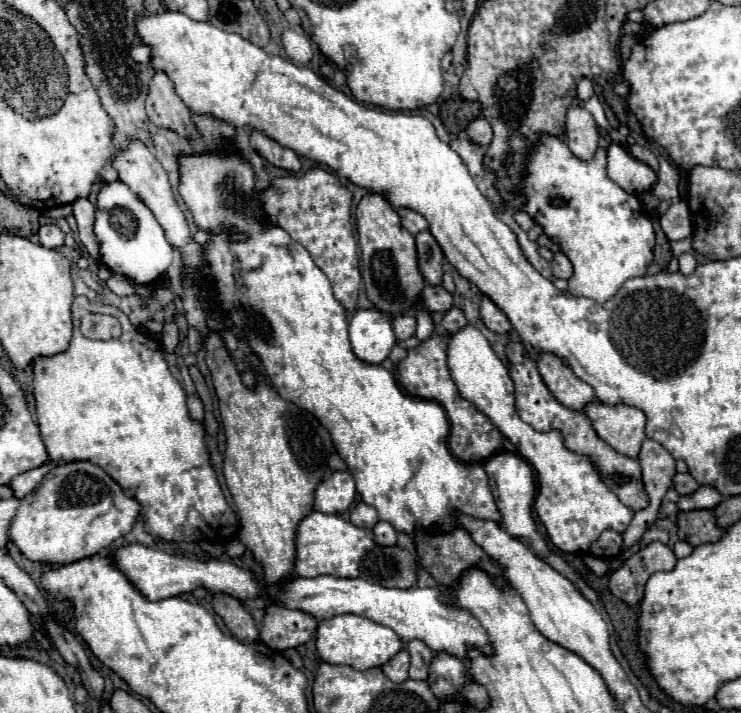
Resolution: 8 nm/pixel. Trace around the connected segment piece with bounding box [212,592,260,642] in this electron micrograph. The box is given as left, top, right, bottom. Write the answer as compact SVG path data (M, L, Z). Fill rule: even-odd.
M218 592L212 598L214 612L224 620L224 624L230 628L230 632L240 640L240 642L258 642L260 632L256 628L256 622L250 612L244 610L238 598Z

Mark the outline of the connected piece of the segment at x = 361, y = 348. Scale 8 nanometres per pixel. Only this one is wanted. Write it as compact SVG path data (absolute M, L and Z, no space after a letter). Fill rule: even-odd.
M356 310L348 332L352 352L366 364L382 364L396 344L390 318L376 310Z

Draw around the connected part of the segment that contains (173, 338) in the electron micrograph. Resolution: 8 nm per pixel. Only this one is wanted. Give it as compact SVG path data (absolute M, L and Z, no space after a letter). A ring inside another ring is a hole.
M166 322L164 324L164 332L162 332L162 344L166 350L174 350L178 346L178 326L174 322Z

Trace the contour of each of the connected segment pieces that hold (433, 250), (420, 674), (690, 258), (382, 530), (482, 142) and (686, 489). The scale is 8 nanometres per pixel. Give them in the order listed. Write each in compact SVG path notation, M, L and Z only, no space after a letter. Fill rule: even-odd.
M428 230L416 234L416 248L418 248L418 266L424 280L428 284L442 284L444 254Z
M420 640L408 642L406 650L410 652L410 678L412 680L426 680L428 678L428 666L432 664L434 652Z
M680 254L678 262L680 262L680 272L682 272L682 274L692 274L694 268L696 268L696 258L694 258L694 254Z
M378 522L372 532L374 532L374 538L376 538L378 544L384 544L384 546L394 546L396 544L396 530L392 528L392 524Z
M484 116L474 118L474 120L468 124L466 132L468 132L468 136L472 138L472 142L478 144L478 146L482 146L482 148L486 148L486 146L492 142L492 126L490 126L490 122L488 122Z
M676 474L674 476L674 490L684 496L684 494L692 494L698 488L698 482L690 476L690 474Z

